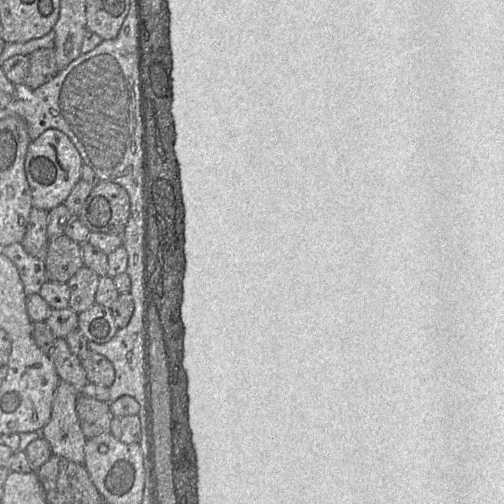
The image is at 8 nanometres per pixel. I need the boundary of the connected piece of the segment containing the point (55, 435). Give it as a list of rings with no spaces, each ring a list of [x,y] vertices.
[[[60,381],[53,398],[49,422],[42,428],[40,436],[50,444],[52,453],[73,462],[84,464],[84,436],[76,402],[80,394],[73,385]]]

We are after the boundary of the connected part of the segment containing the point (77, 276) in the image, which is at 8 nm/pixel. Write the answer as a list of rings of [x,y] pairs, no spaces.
[[[83,266],[68,281],[69,307],[81,313],[95,303],[95,294],[100,276],[90,268]]]

